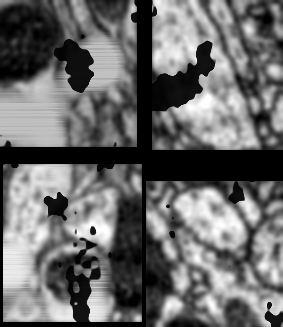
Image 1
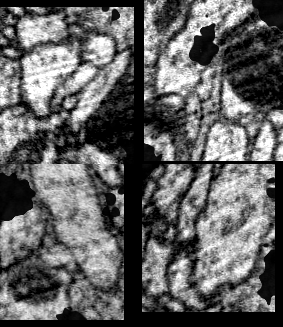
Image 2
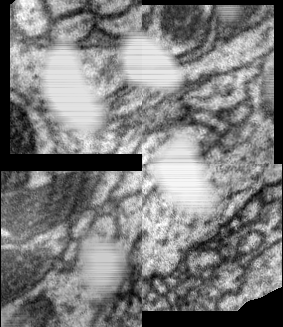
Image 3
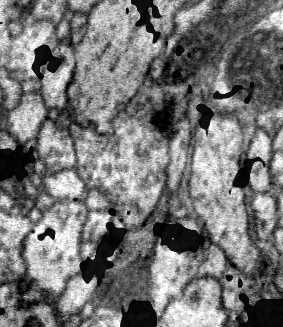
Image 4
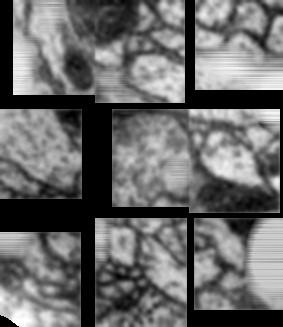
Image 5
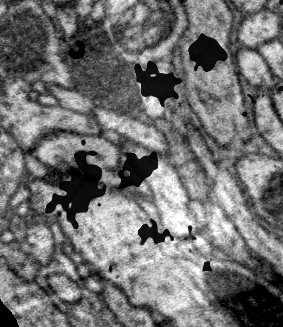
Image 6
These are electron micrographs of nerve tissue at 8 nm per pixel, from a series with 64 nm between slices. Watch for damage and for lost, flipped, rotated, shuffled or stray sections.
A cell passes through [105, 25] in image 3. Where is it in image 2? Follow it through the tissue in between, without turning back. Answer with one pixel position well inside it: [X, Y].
[260, 156]

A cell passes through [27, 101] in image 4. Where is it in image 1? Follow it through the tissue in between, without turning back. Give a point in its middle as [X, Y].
[281, 120]

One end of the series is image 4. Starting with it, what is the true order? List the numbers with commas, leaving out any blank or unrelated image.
4, 5, 2, 1, 6, 3

